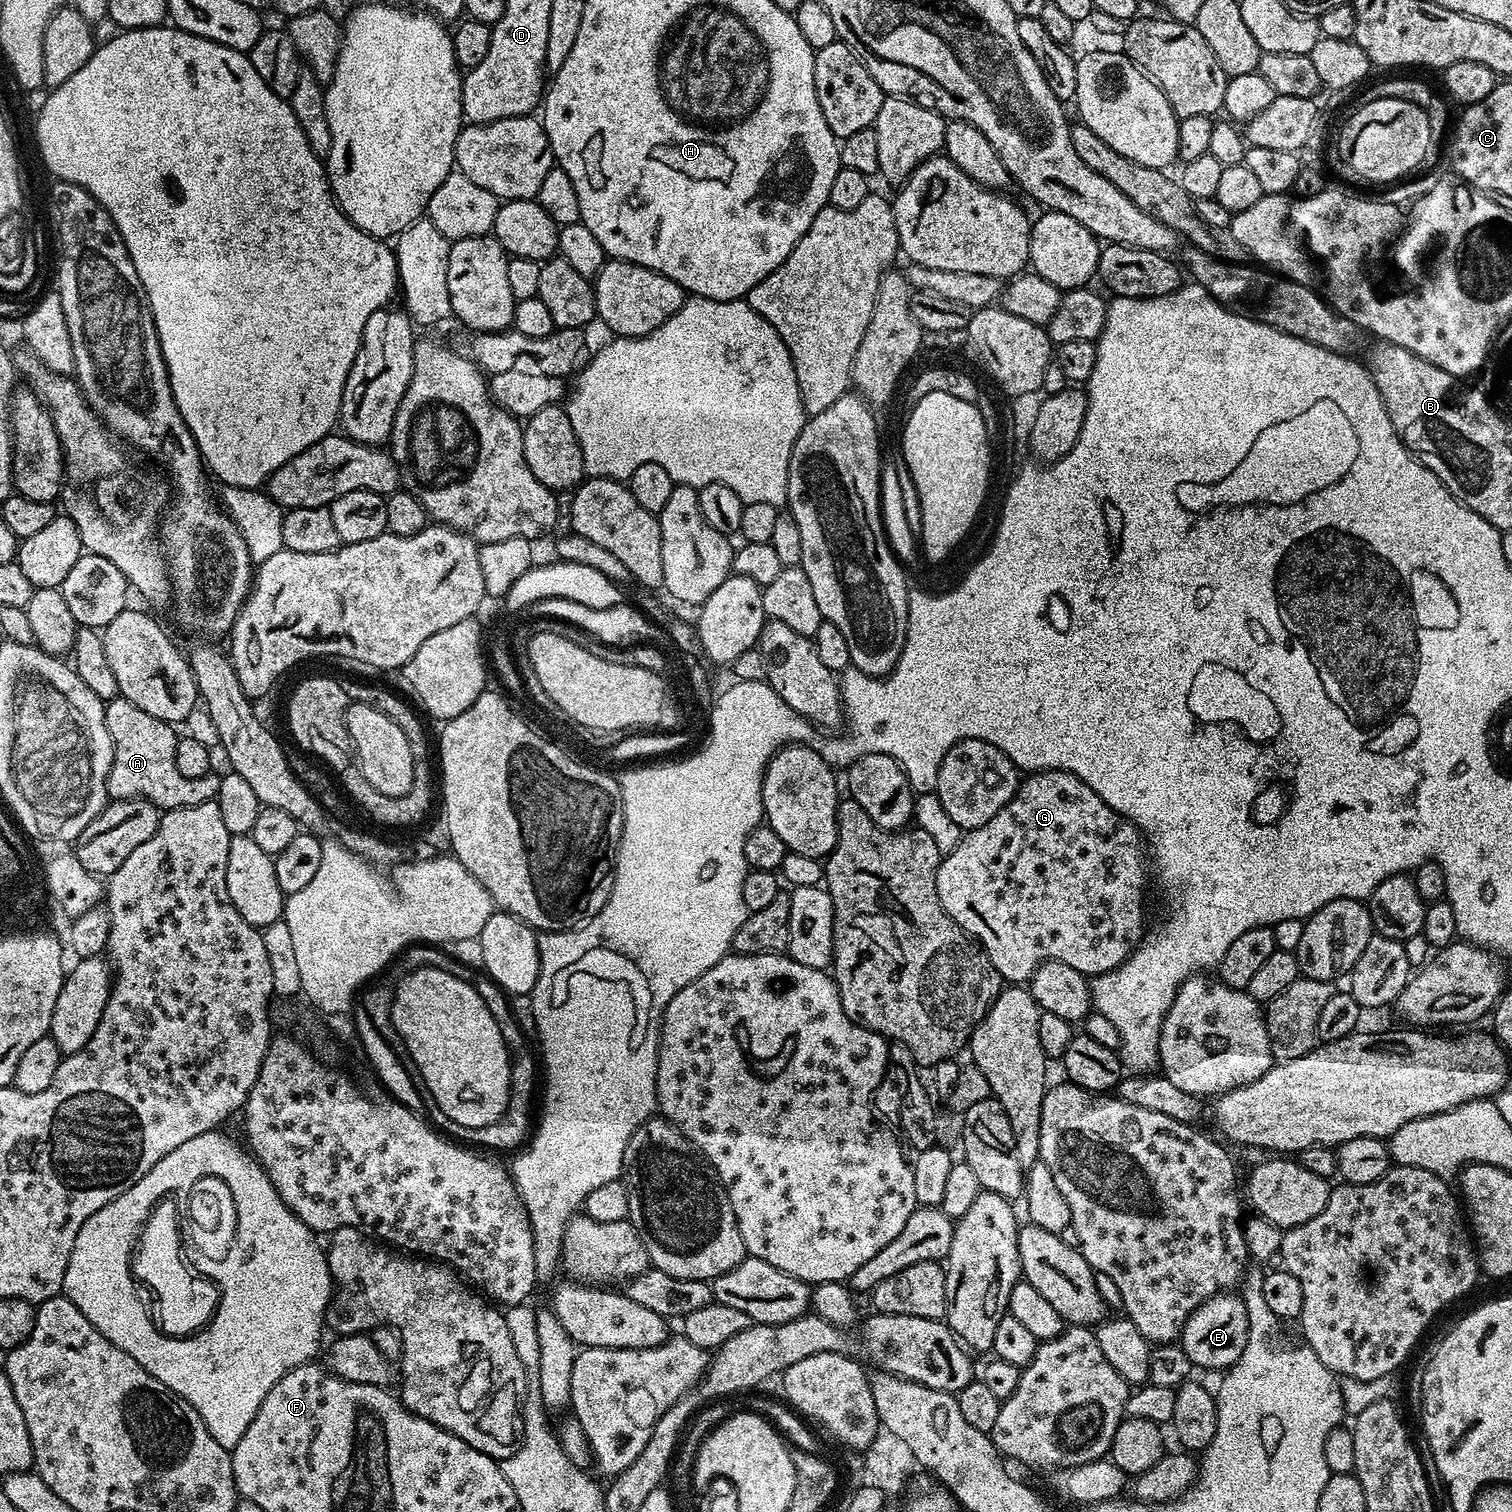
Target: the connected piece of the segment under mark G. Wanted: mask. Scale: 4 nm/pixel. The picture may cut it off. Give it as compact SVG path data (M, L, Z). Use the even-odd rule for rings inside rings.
M1057 768L1025 775L1016 788L1014 798L1010 798L1010 802L1006 802L1006 806L1002 806L1002 810L998 810L998 814L990 818L990 822L967 829L961 836L964 837L957 842L956 849L941 859L936 871L938 898L952 921L987 952L990 962L998 970L1001 981L1012 986L1023 985L1031 981L1037 966L1046 963L1047 960L1066 962L1066 966L1074 966L1074 970L1089 978L1100 976L1104 972L1114 970L1128 959L1137 944L1143 940L1146 931L1144 887L1148 884L1148 876L1150 880L1150 860L1146 855L1146 841L1135 824L1131 824L1119 816L1113 808L1106 806L1106 802L1102 802L1102 798L1098 798L1098 794L1094 794L1094 790L1090 790L1090 786L1082 782L1082 778L1069 772L1060 772Z

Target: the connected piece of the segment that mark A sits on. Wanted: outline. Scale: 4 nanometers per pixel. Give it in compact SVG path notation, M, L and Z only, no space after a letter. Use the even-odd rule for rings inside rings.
M125 696L105 703L104 717L112 735L112 765L108 775L108 795L112 800L149 800L155 808L185 808L215 800L220 776L209 774L202 778L182 778L174 763L178 732L173 725L138 710Z

